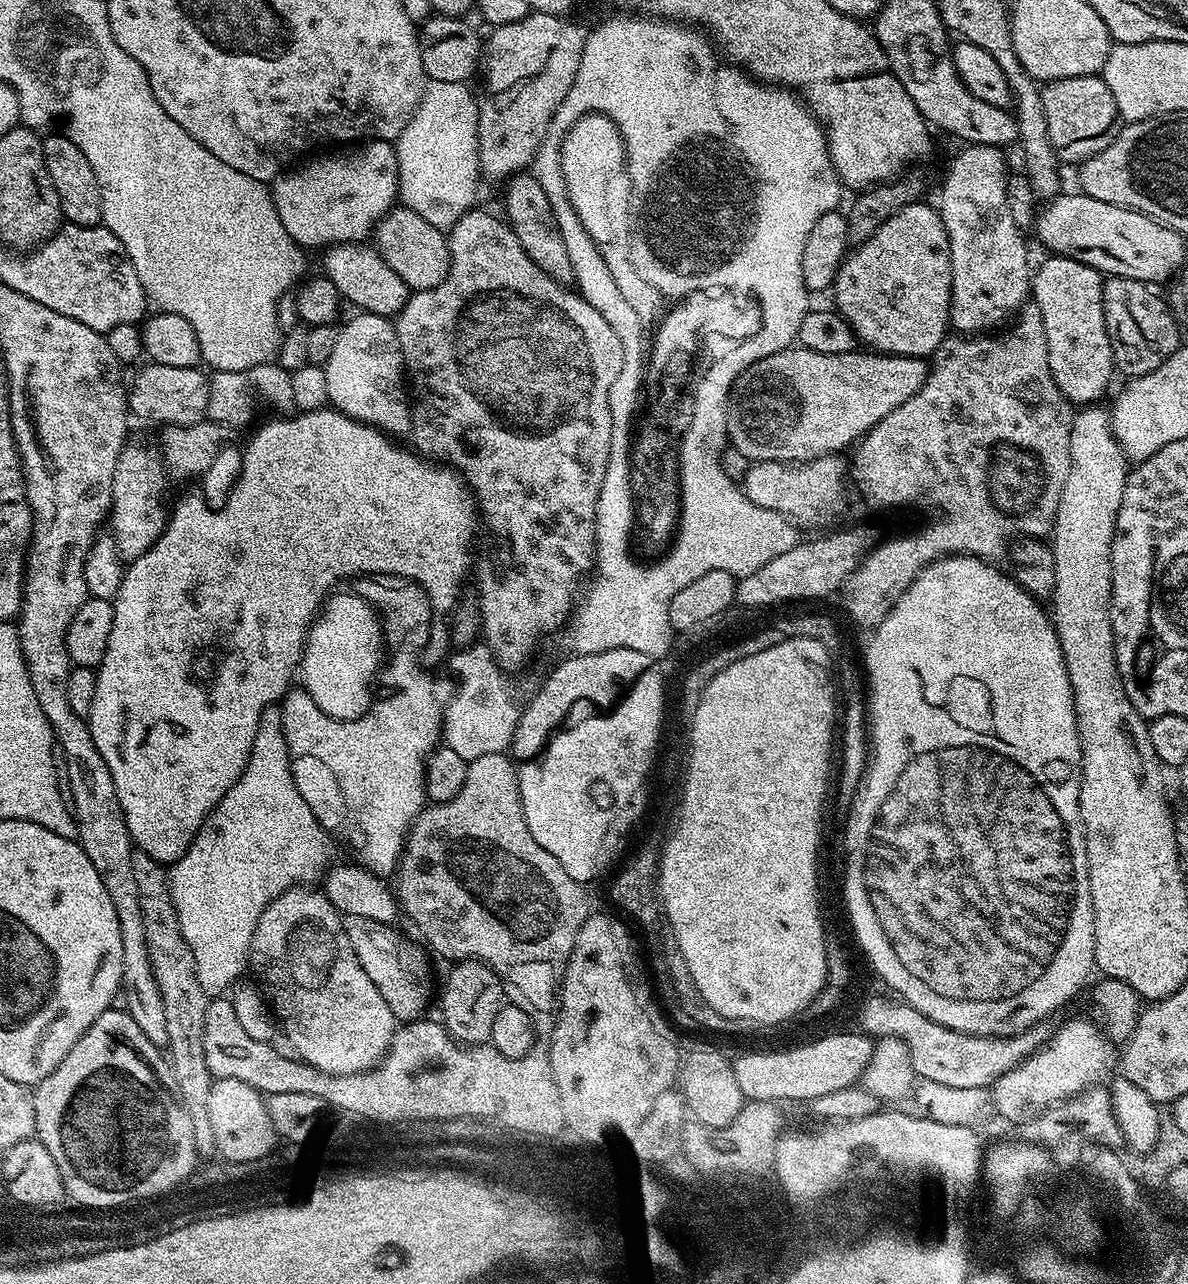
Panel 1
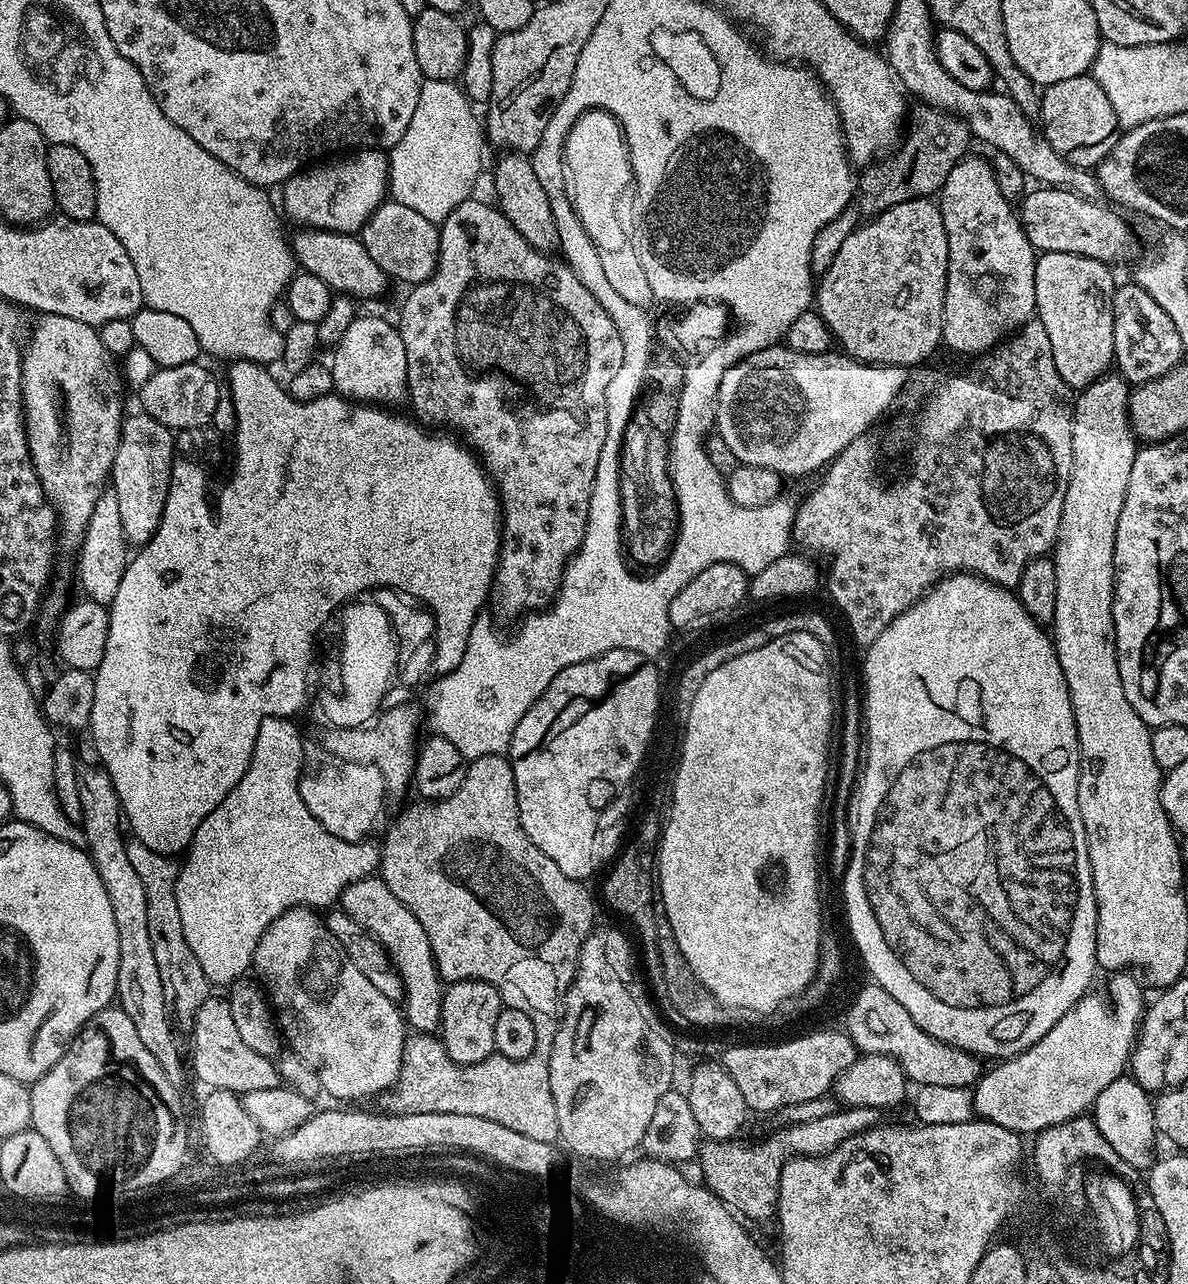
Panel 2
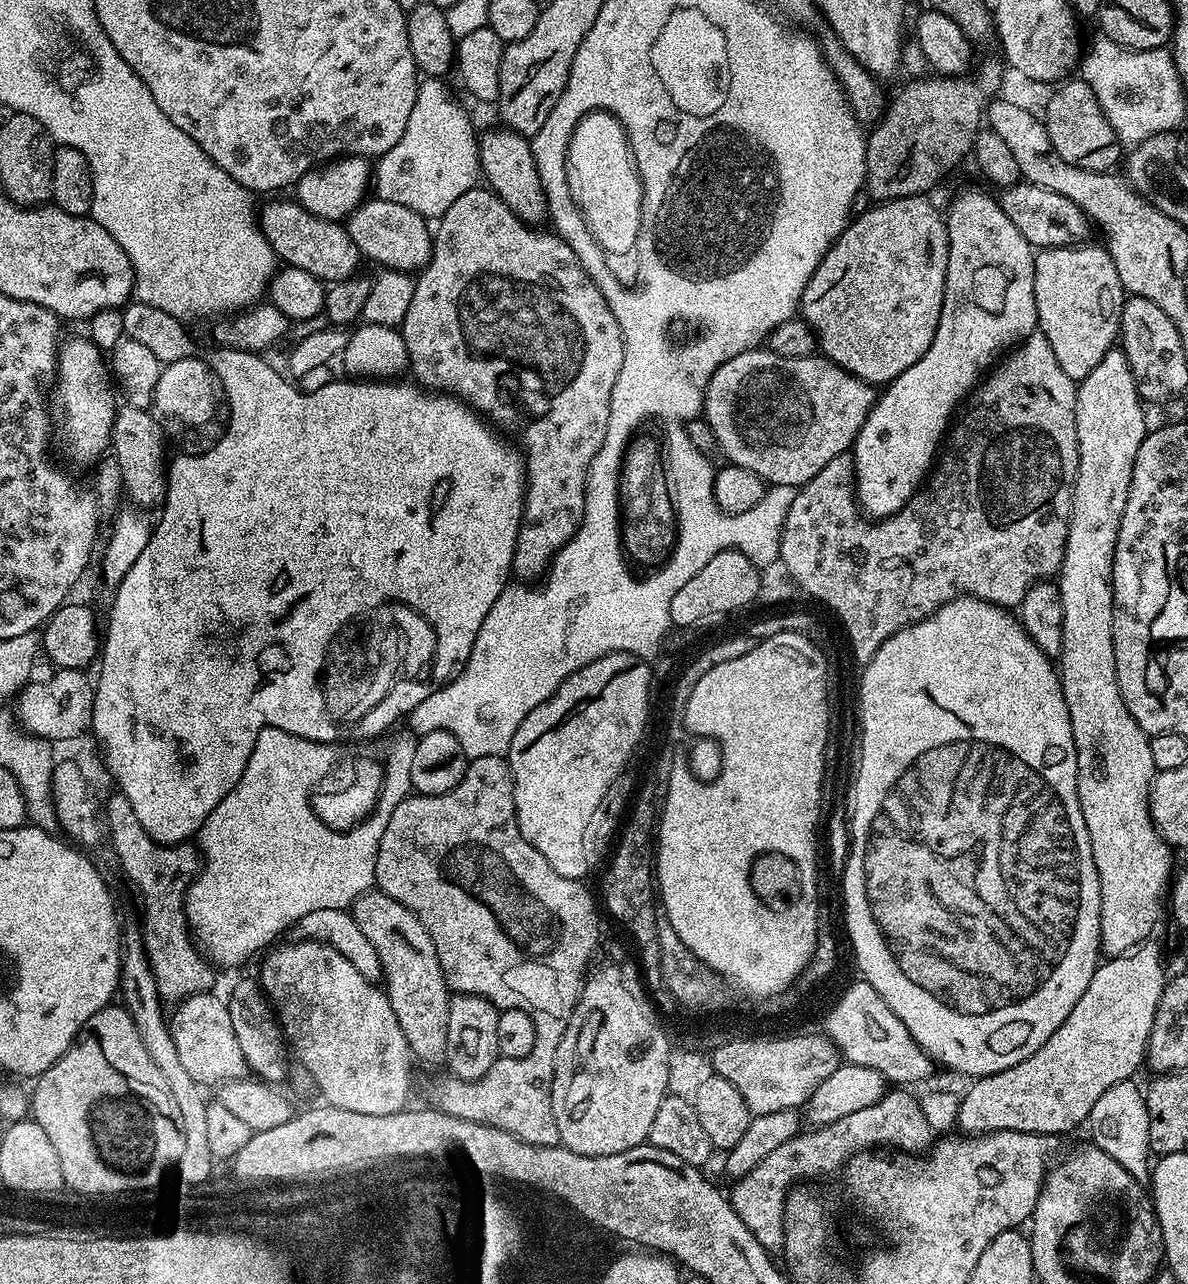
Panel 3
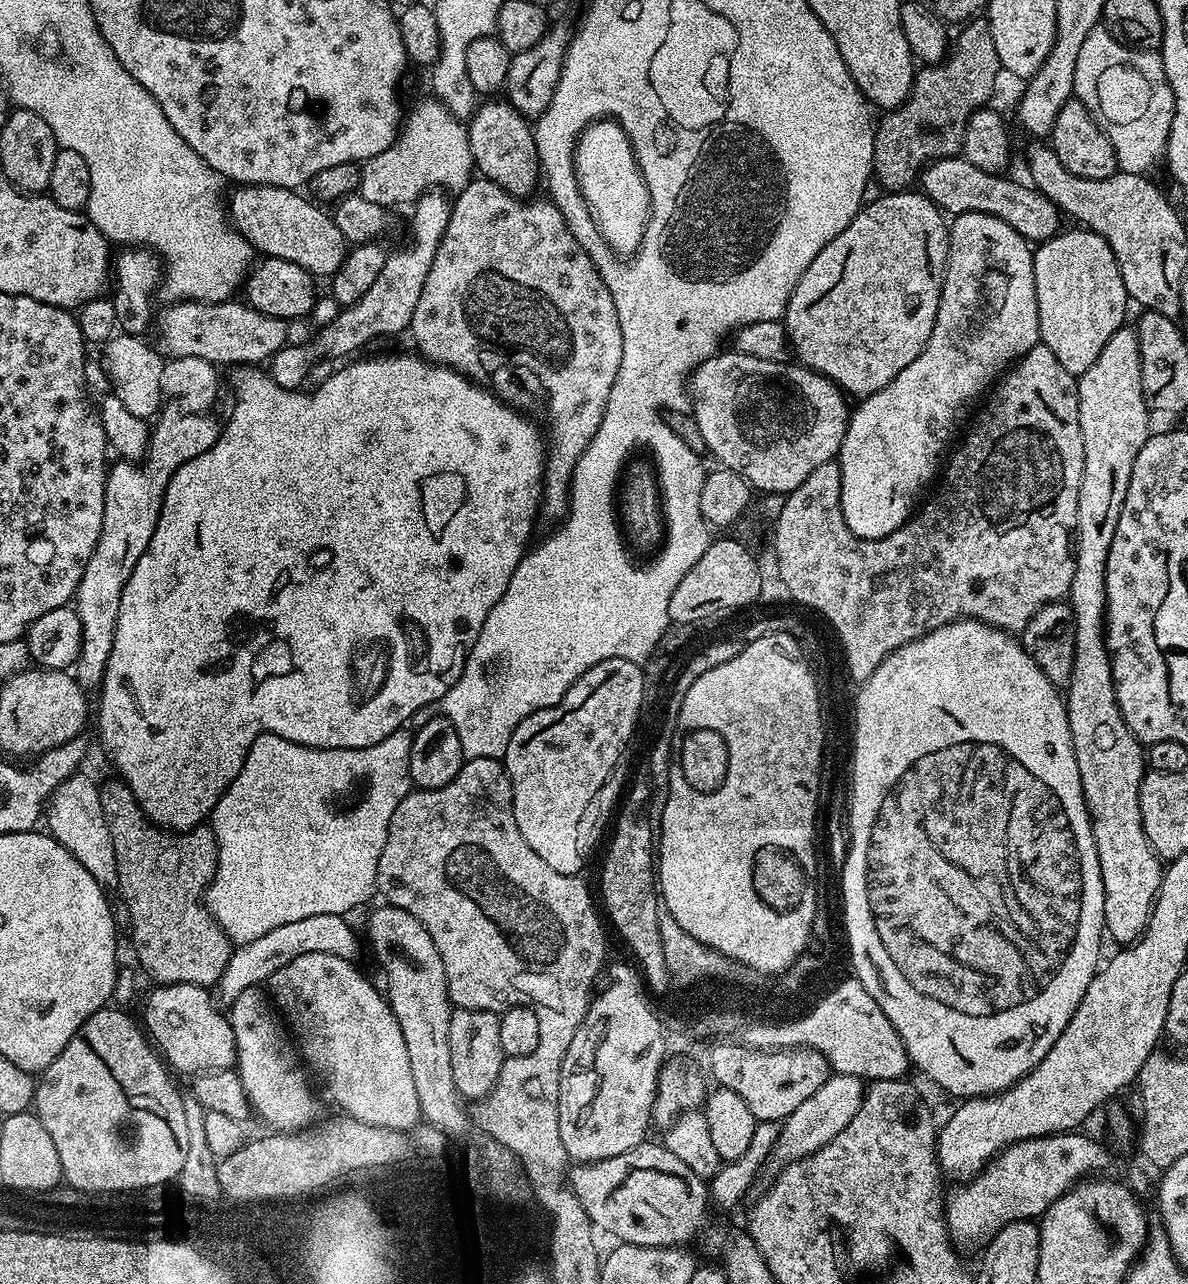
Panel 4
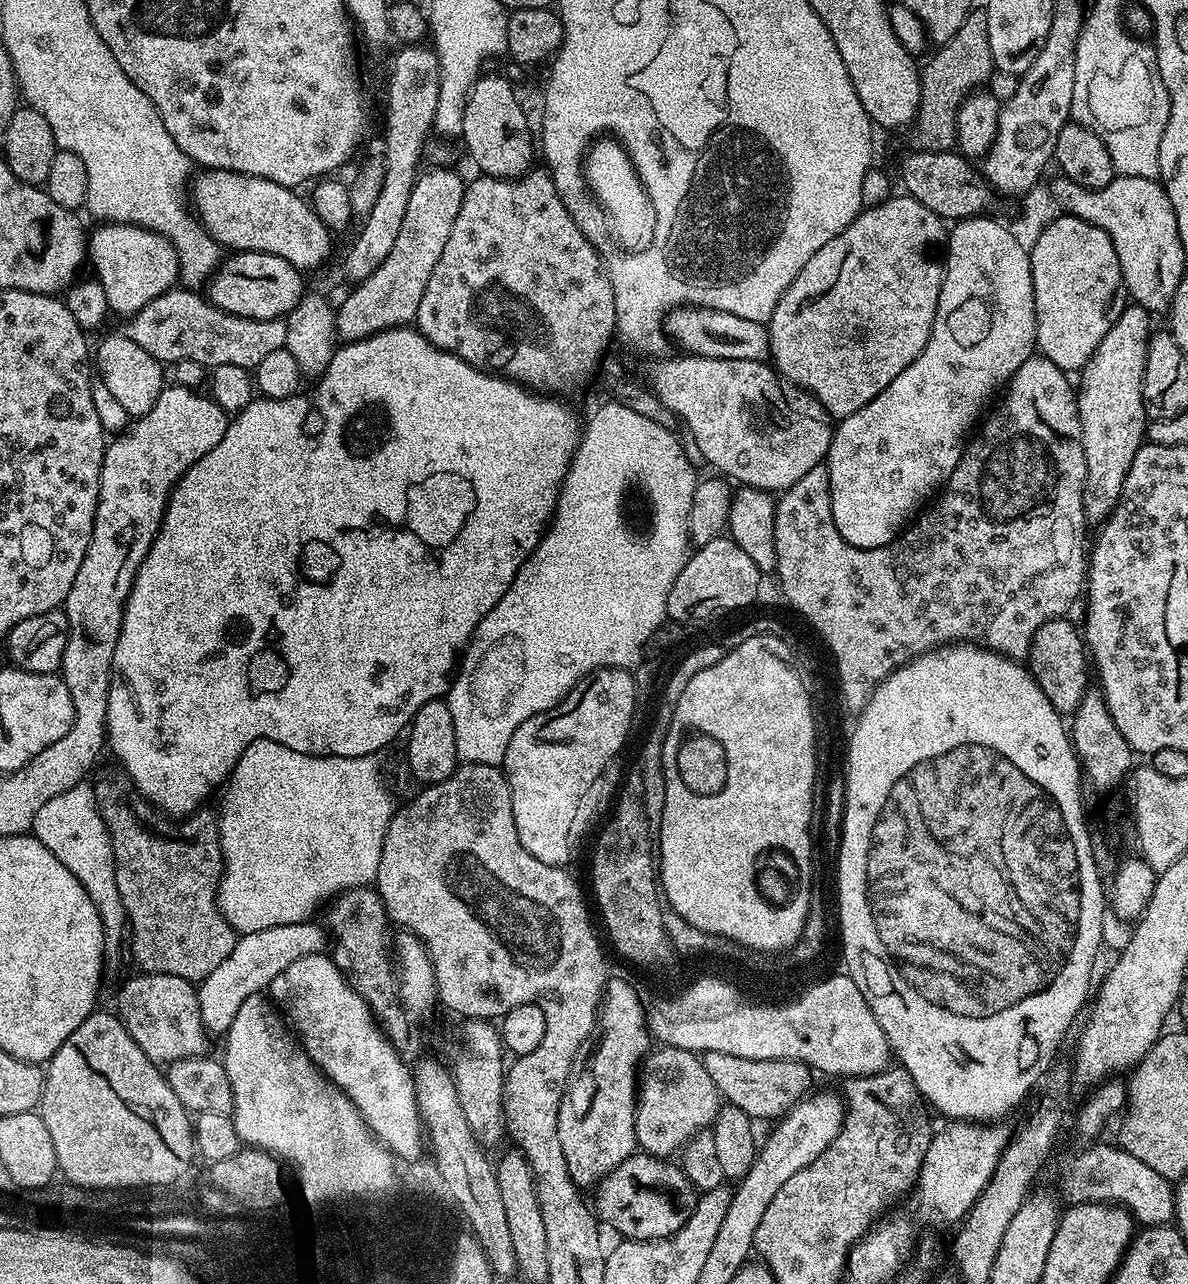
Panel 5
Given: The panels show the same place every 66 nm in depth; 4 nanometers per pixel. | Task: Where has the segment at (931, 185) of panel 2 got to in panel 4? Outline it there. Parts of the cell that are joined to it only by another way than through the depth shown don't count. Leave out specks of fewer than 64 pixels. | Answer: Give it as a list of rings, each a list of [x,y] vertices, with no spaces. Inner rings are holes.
[[[972,18],[963,25],[960,33],[955,33],[954,43],[947,56],[938,64],[921,67],[913,75],[910,94],[900,105],[885,111],[875,125],[874,158],[872,159],[872,176],[881,184],[881,189],[888,192],[902,192],[911,189],[918,177],[933,160],[961,155],[960,147],[966,134],[966,122],[977,108],[983,108],[996,92],[996,79],[1002,76],[998,62],[998,50],[994,50],[994,38],[984,18]]]

